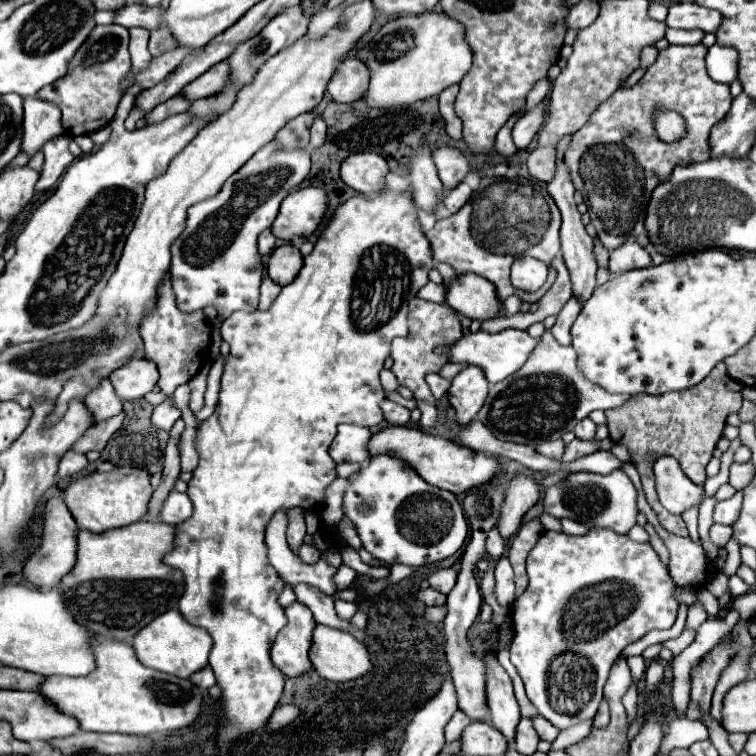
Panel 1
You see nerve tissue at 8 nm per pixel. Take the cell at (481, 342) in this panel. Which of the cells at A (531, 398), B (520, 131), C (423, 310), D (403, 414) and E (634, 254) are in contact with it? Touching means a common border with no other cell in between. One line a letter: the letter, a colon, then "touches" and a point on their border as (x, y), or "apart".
A: touches (518, 369)
B: apart
C: touches (446, 346)
D: apart
E: apart

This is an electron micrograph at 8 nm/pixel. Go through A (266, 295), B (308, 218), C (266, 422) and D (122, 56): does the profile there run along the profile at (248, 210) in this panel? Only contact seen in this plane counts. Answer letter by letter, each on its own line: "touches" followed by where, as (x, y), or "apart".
A: touches (259, 292)
B: touches (280, 204)
C: touches (240, 310)
D: apart

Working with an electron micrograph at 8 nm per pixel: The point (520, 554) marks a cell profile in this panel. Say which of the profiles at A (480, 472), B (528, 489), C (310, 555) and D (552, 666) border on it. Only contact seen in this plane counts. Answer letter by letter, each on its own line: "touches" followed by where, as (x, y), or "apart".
A: apart
B: touches (515, 534)
C: apart
D: touches (525, 564)

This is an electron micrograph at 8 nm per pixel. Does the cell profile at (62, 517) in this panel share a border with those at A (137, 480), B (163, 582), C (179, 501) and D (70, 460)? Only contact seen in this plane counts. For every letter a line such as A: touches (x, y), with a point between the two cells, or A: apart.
A: touches (70, 511)
B: touches (76, 558)
C: apart
D: apart

